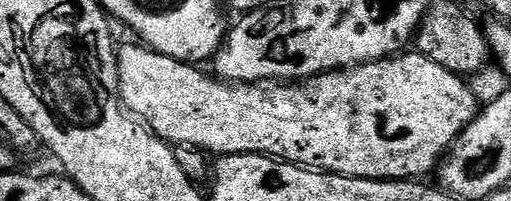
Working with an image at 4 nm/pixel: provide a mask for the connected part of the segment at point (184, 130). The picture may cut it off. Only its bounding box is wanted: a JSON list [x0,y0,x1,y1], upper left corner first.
[117,43,480,181]

